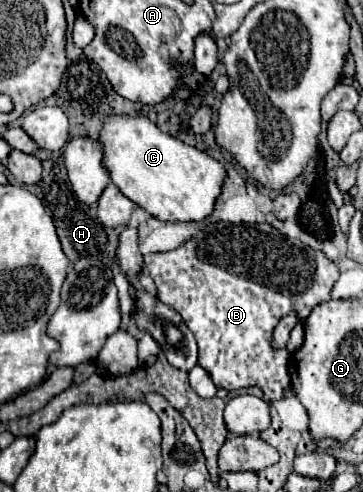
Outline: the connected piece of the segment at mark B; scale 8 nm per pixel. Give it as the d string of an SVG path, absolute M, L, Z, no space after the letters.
M217 222L217 224L211 224L207 230L201 230L197 232L189 242L185 242L183 246L171 250L171 252L159 252L159 254L147 254L145 256L145 266L147 270L151 272L153 280L155 280L155 286L159 290L159 300L173 308L177 314L181 314L183 322L187 324L187 328L195 334L197 338L197 346L199 346L199 364L207 370L207 374L211 376L213 384L217 388L225 388L225 390L237 390L237 388L247 388L247 386L259 386L265 394L265 400L267 402L275 402L279 398L283 398L283 392L285 388L291 384L291 378L289 378L289 352L287 350L275 350L271 346L271 338L273 338L273 328L279 324L279 320L291 312L297 314L297 318L301 322L305 322L305 318L311 314L311 310L321 304L321 302L327 302L331 298L331 288L335 286L337 278L339 278L339 268L335 262L331 262L321 250L313 250L311 246L303 244L301 240L291 240L287 236L283 236L281 232L277 232L271 224L231 224L231 222Z

